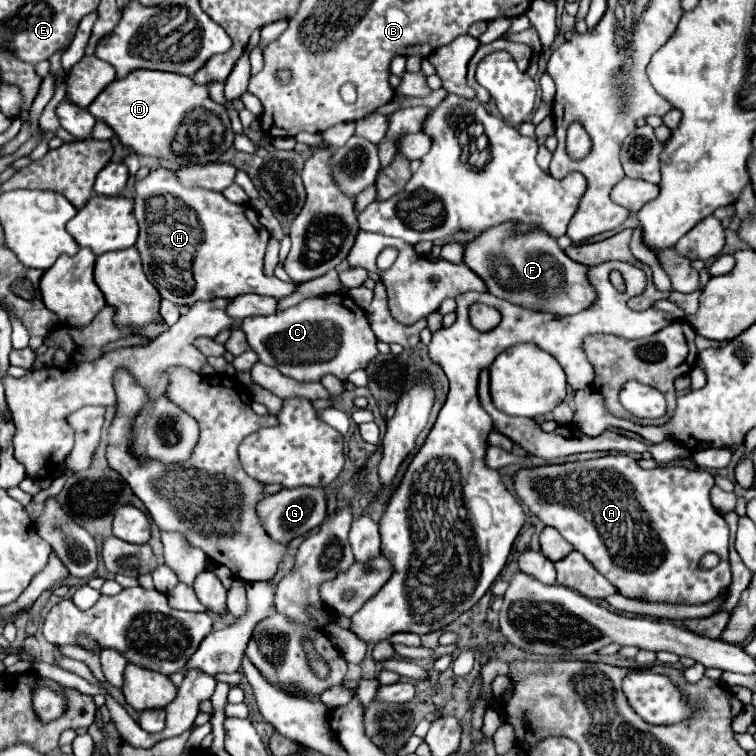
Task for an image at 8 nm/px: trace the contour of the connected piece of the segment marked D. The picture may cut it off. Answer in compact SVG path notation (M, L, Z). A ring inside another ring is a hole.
M136 69L124 79L112 81L88 111L108 123L134 153L158 157L176 163L176 167L190 165L192 157L198 163L216 163L234 141L226 107L210 99L208 87L196 85L190 77L178 73Z

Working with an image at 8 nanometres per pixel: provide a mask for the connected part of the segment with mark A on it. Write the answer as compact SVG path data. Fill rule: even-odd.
M604 455L590 461L522 469L514 477L514 489L522 503L528 505L528 509L546 525L556 527L600 575L608 577L620 595L644 599L648 603L680 605L700 605L712 601L730 585L728 525L710 501L712 487L714 477L708 471L692 471L682 465L640 469L628 455ZM706 553L716 553L720 557L720 563L714 569L700 567L700 559Z

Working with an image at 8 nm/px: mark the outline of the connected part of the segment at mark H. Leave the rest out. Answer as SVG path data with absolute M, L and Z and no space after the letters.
M154 169L142 181L134 185L134 211L136 221L140 225L140 235L136 241L136 249L142 255L144 273L150 283L158 289L158 293L176 303L176 305L192 305L200 299L224 297L232 299L240 293L260 293L272 297L288 297L296 291L294 283L286 283L274 277L266 277L262 273L264 251L270 239L266 227L260 225L256 209L250 205L230 203L222 193L206 191L206 189L186 189L182 187L170 169Z

